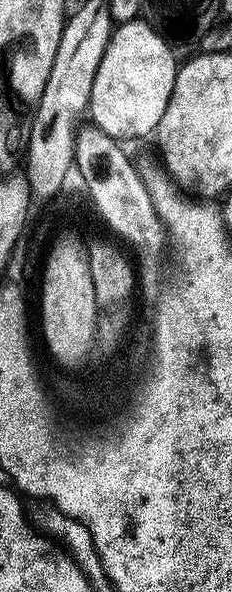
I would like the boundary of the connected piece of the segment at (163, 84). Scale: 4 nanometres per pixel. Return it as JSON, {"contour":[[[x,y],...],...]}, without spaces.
{"contour":[[[141,18],[120,23],[112,31],[90,93],[88,113],[92,125],[116,140],[150,137],[154,133],[168,107],[179,67],[169,45]]]}

